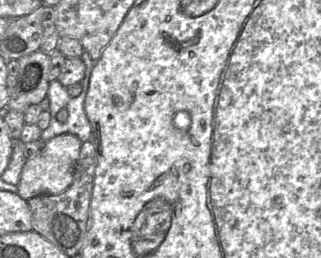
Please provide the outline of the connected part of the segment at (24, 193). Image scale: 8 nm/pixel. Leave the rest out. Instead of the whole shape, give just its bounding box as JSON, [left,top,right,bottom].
[17,133,82,201]

